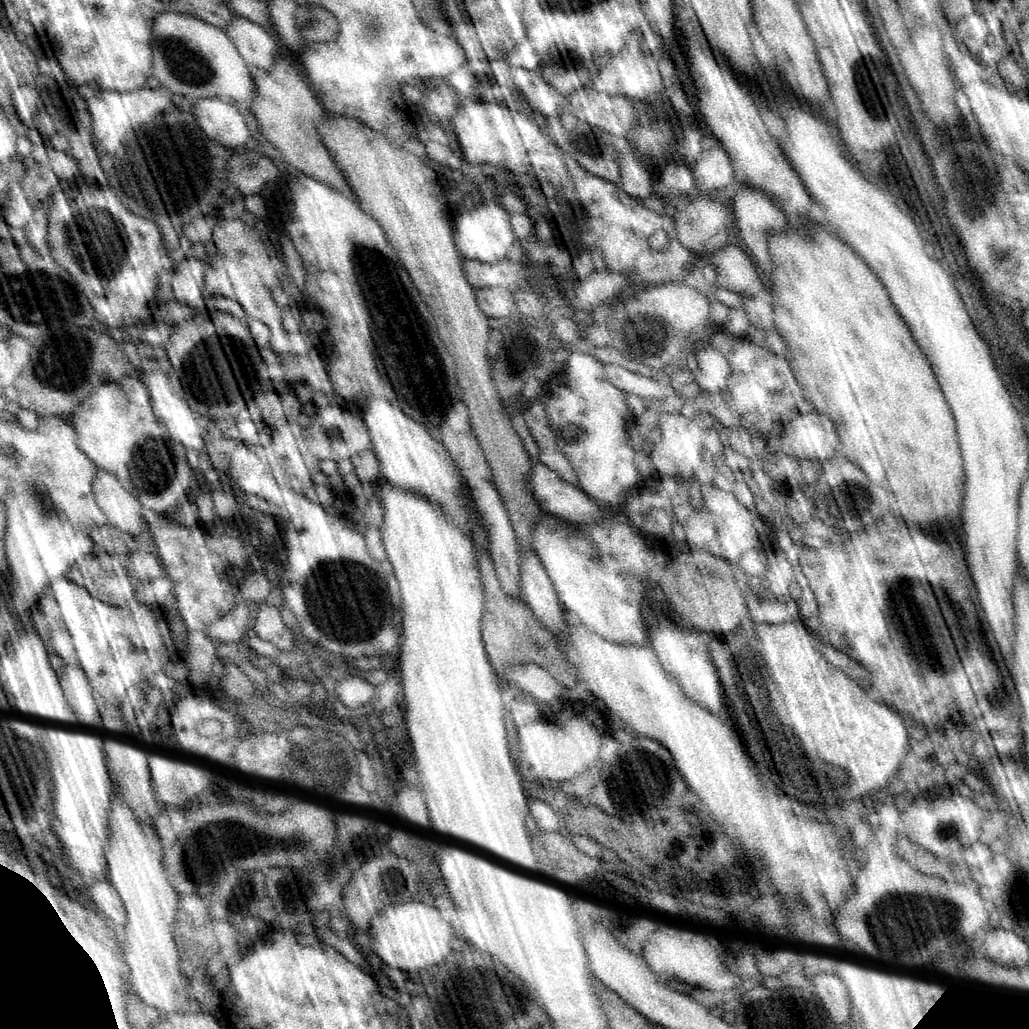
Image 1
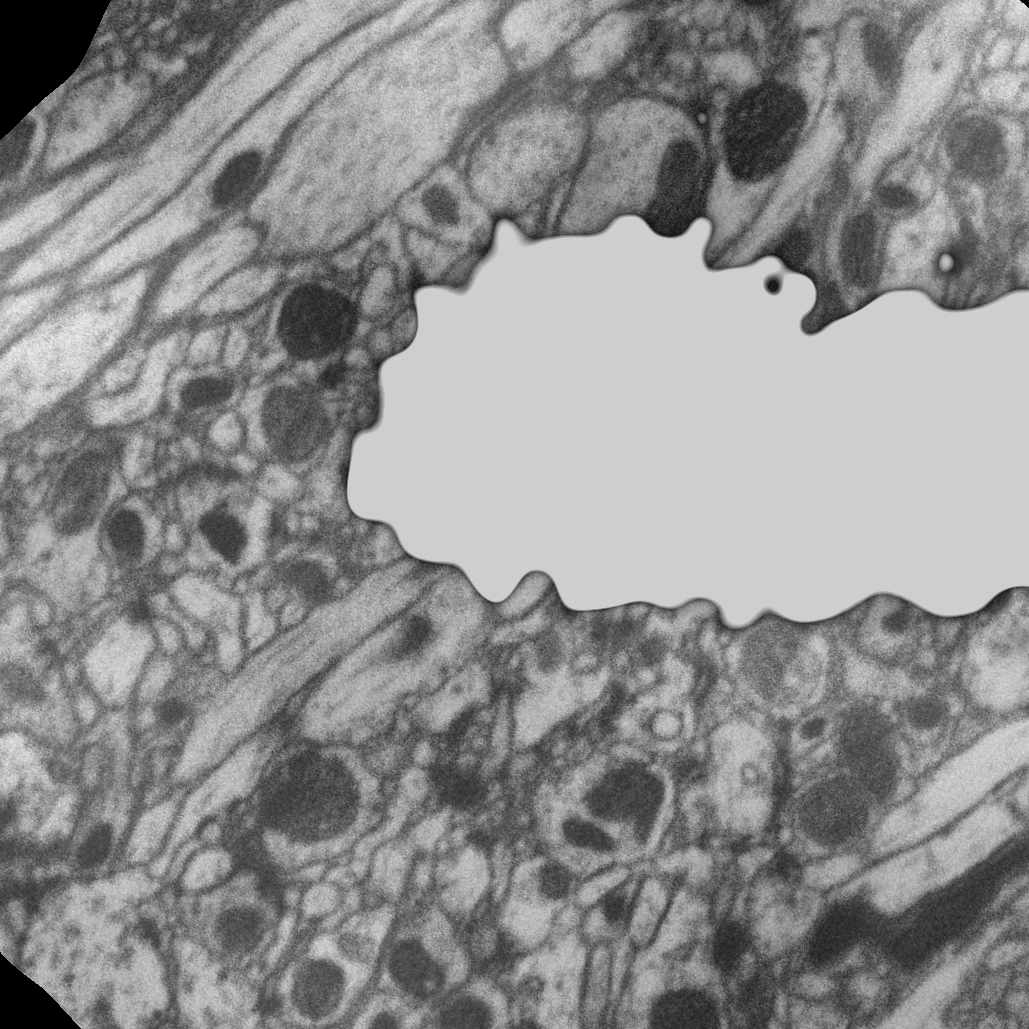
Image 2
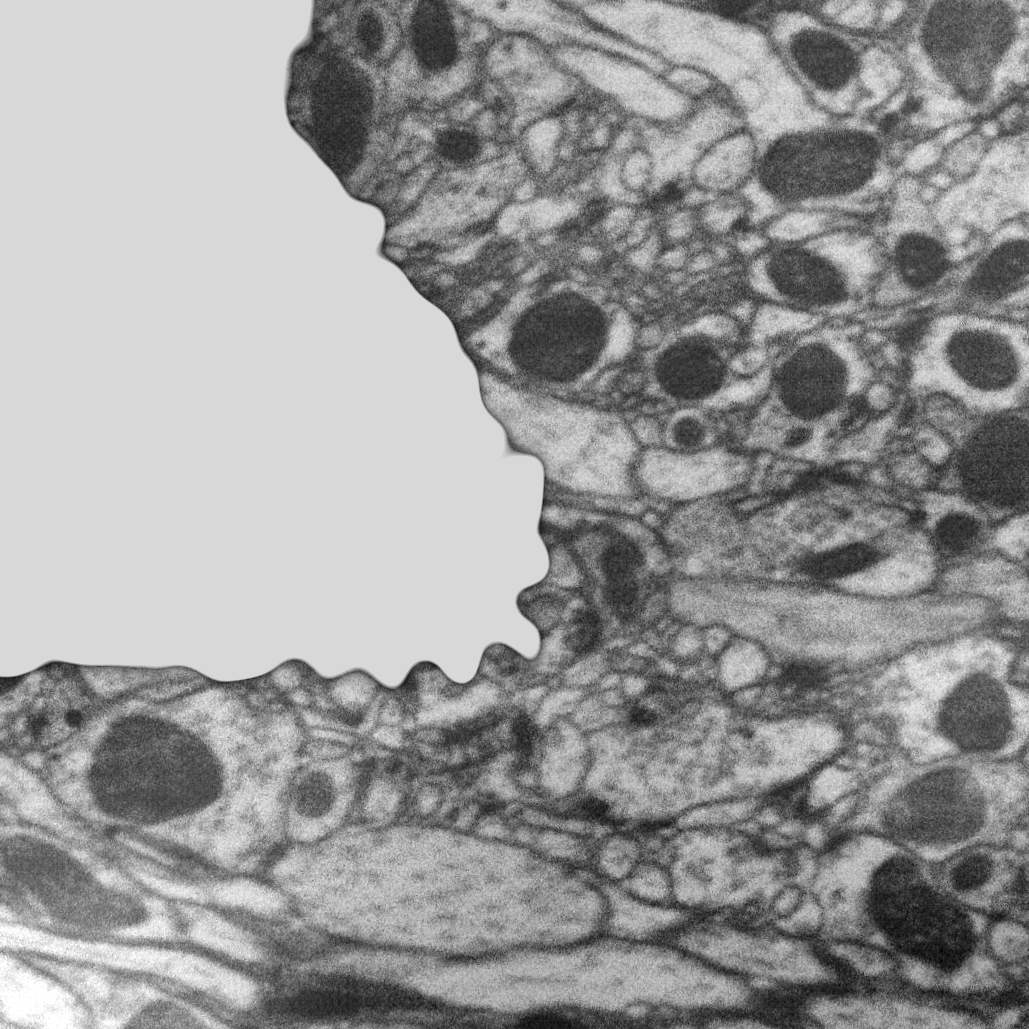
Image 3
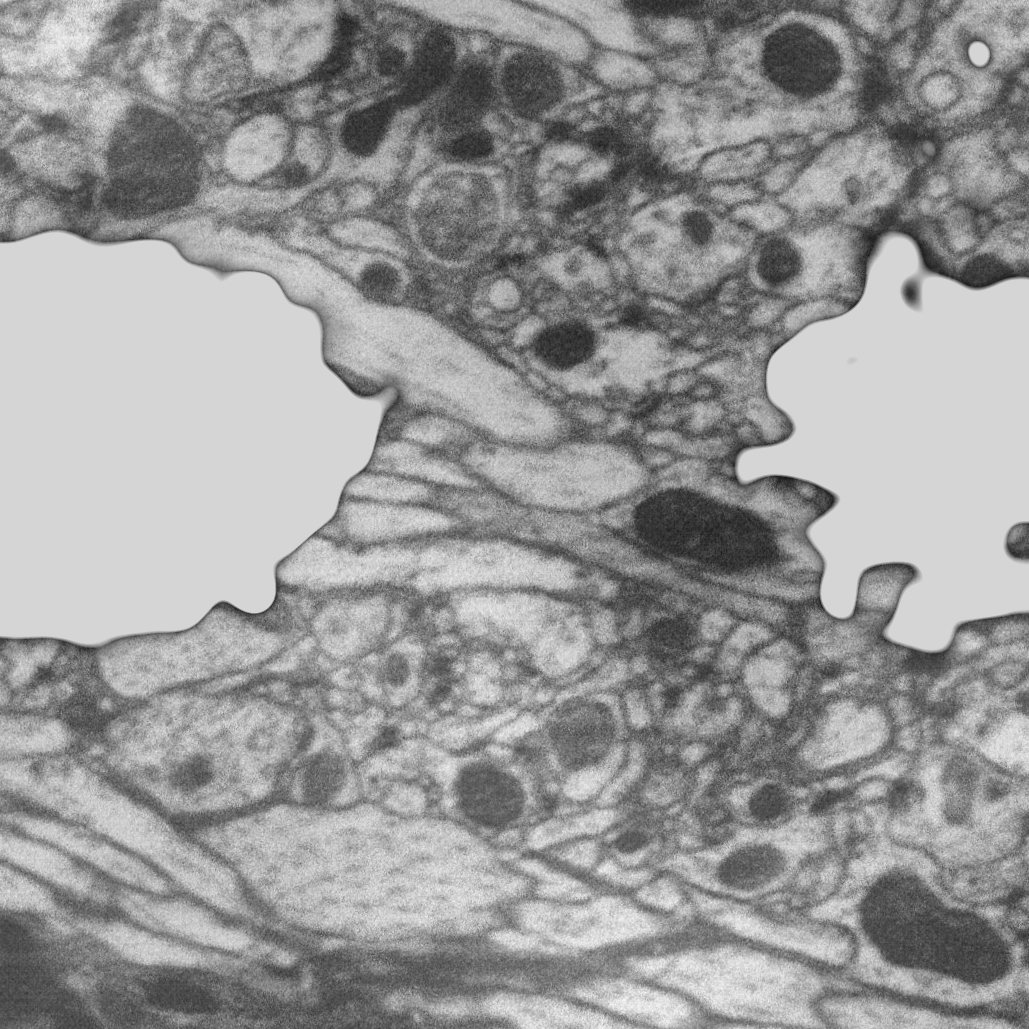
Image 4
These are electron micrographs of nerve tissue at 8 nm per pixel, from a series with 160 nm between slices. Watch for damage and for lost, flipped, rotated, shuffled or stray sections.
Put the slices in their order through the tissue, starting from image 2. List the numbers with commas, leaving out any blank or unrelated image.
2, 4, 1, 3

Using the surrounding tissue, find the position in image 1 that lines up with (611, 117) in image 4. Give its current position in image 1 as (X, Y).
(139, 707)

